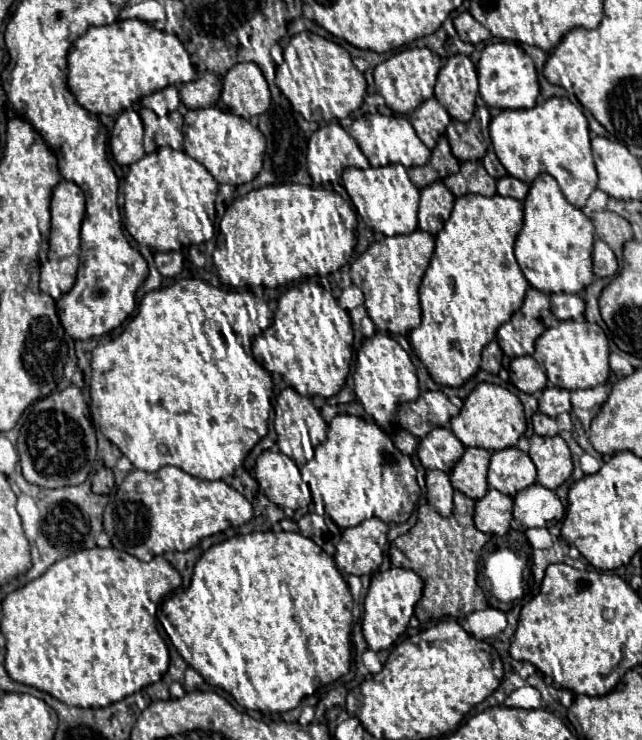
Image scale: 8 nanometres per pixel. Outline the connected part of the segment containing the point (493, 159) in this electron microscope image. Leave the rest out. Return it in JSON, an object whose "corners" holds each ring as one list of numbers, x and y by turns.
{"corners":[[489,149,489,151,485,153,485,157,483,157,483,165,485,165,487,173,489,173,491,177,495,177,495,179,499,179,499,177,505,177,505,175,507,175,505,167,501,165,501,161,497,159,497,155,495,155,495,151,493,151,493,149]]}

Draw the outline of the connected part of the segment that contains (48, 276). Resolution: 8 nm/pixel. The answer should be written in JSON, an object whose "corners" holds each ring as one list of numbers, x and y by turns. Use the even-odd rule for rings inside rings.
{"corners":[[61,181,55,187,55,191,53,191,50,214,51,231,48,259,47,263,41,267,40,289,43,293,51,295,53,299,59,299,61,295,65,295,73,287,75,275,77,275,77,265,79,265,79,229,81,229,81,221,83,221,83,215,85,215,85,195,83,195,83,191,71,181],[57,279,59,279,59,283,57,283]]}

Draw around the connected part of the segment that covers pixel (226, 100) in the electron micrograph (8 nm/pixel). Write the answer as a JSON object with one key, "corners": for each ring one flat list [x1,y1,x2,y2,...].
{"corners":[[237,63,223,77,219,105,245,119,261,115,271,103,267,81,255,63]]}

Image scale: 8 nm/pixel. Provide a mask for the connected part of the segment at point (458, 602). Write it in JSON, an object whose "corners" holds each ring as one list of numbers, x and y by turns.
{"corners":[[455,491,455,507,451,517,441,517,431,505,417,509,417,523,405,535,390,543,389,557,395,567,413,569,425,583,423,597,416,605,414,615,420,622,439,621,443,617,465,619,469,613,487,607,487,599,477,585,477,561,489,535,477,531,473,525,473,501]]}

